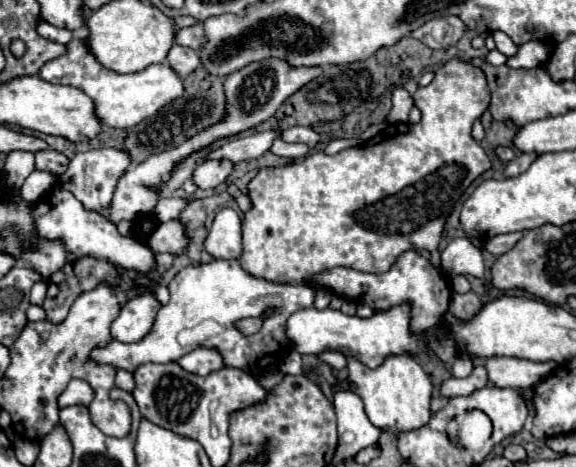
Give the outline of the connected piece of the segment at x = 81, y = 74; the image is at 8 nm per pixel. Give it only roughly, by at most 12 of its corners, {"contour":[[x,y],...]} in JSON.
{"contour":[[84,38],[40,78],[84,90],[104,126],[132,128],[178,100],[170,64],[118,74]]}

